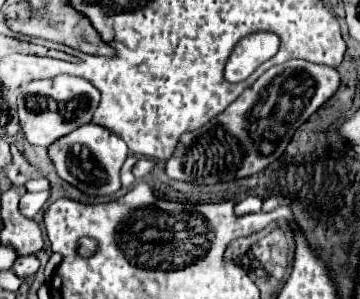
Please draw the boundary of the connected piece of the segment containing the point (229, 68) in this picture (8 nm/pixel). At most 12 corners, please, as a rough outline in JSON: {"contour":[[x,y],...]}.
{"contour":[[275,33],[245,35],[225,63],[225,79],[247,79],[279,49]]}

